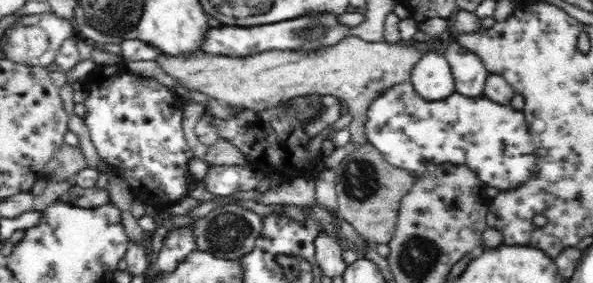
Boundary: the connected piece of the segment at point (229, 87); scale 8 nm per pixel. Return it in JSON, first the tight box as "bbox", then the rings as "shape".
{"bbox":[154,38,448,148],"shape":[[[349,38],[334,48],[325,48],[313,53],[275,50],[240,60],[205,52],[186,58],[156,57],[154,63],[158,65],[160,71],[164,71],[164,75],[172,77],[190,91],[198,91],[232,108],[256,113],[304,95],[338,97],[350,108],[348,111],[352,121],[346,127],[350,132],[349,143],[358,148],[368,143],[364,123],[373,101],[389,87],[410,80],[412,67],[424,52],[439,51],[446,55],[446,47],[448,42],[437,40],[434,45],[418,50],[415,47],[400,46],[398,43],[366,42],[358,38]]]}

